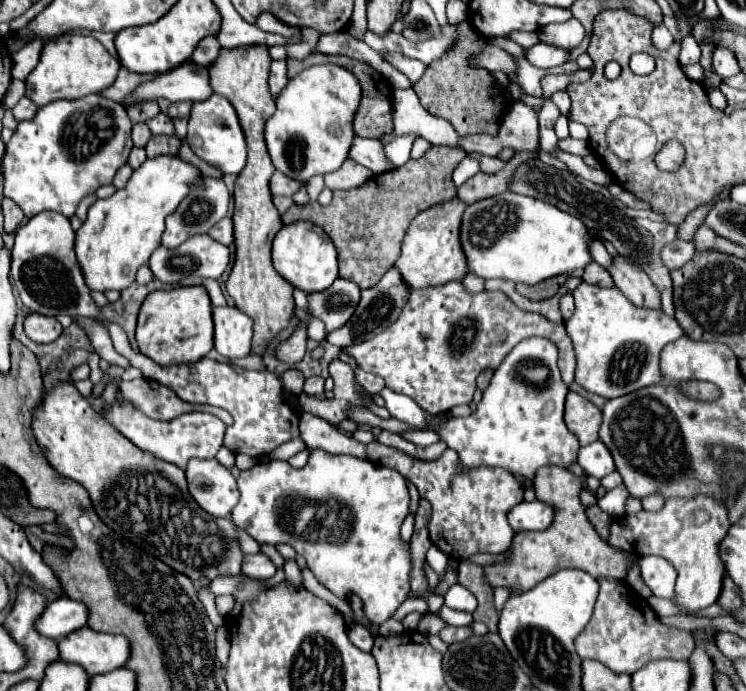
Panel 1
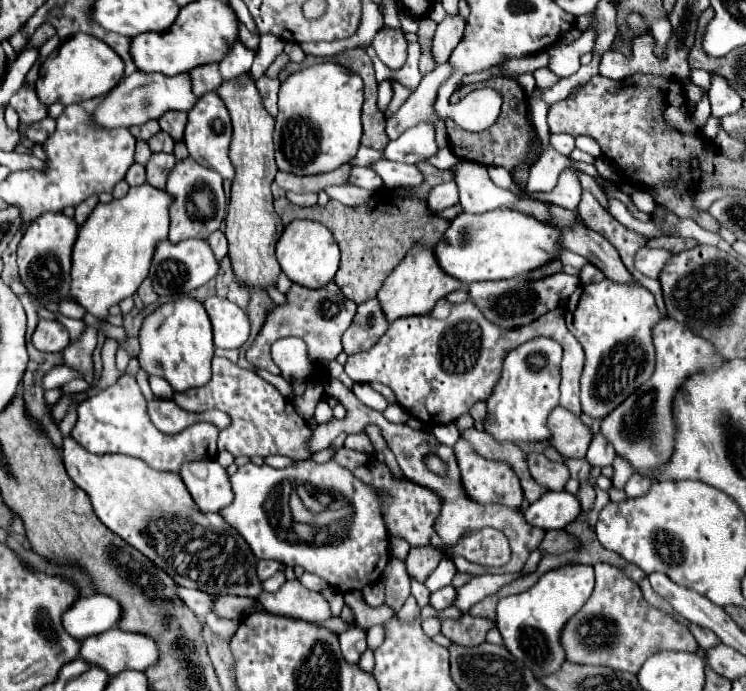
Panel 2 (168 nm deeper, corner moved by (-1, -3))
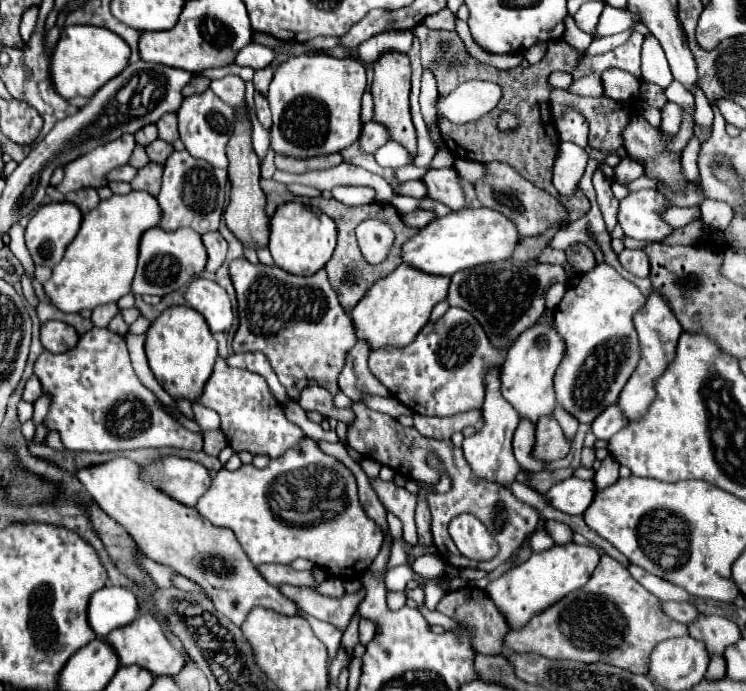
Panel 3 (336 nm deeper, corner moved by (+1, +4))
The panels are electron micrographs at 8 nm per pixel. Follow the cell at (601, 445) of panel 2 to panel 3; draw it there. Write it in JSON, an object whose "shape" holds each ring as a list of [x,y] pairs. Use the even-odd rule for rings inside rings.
{"shape":[[[617,403],[613,407],[607,407],[591,425],[593,433],[597,439],[603,439],[603,441],[609,441],[617,431],[621,431],[625,427],[625,419],[617,407]]]}

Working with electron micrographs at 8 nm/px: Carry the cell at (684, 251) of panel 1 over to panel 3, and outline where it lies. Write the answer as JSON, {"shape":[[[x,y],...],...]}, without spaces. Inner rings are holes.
{"shape":[[[623,249],[619,253],[619,261],[633,275],[637,275],[637,277],[649,277],[649,271],[651,271],[649,257],[645,255],[643,249]]]}

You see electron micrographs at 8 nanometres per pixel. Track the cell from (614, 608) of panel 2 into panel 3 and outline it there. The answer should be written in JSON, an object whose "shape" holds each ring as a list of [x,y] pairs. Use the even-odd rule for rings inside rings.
{"shape":[[[601,555],[599,565],[595,567],[585,587],[561,599],[561,603],[555,603],[553,607],[549,607],[549,611],[543,611],[541,615],[533,617],[529,625],[523,627],[521,631],[509,631],[503,637],[503,645],[513,653],[539,653],[549,659],[571,659],[581,663],[603,661],[609,665],[617,665],[621,669],[629,669],[633,673],[647,673],[649,653],[653,651],[653,647],[665,639],[685,637],[687,633],[689,633],[687,625],[681,625],[673,621],[669,615],[665,615],[661,601],[645,587],[641,587],[641,583],[637,583],[621,563],[617,563],[609,555]]]}

